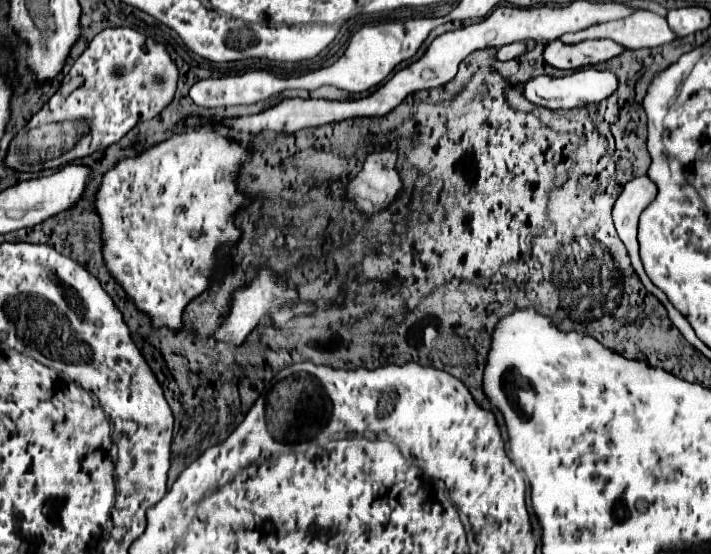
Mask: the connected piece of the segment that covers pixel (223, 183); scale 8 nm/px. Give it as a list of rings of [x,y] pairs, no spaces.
[[[199,128],[173,134],[169,140],[151,146],[135,158],[123,158],[103,176],[97,192],[97,212],[103,220],[105,264],[113,278],[133,298],[137,308],[151,314],[157,326],[169,326],[173,330],[181,328],[185,306],[207,288],[221,256],[239,240],[241,230],[233,224],[233,216],[247,204],[247,198],[233,182],[221,178],[221,162],[243,162],[241,158],[245,158],[247,152],[249,150],[243,144],[215,134],[213,128]]]

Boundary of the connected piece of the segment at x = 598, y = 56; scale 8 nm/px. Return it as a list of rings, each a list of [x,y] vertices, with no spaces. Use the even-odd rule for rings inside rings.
[[[561,40],[551,42],[545,48],[545,62],[559,70],[577,70],[583,66],[595,66],[601,62],[607,62],[619,54],[623,54],[625,48],[613,40],[587,40],[573,46],[563,44]]]

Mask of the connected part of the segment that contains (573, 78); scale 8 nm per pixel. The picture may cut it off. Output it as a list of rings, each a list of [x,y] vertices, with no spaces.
[[[587,68],[587,70],[577,70],[571,76],[563,76],[563,78],[553,78],[553,76],[533,78],[525,84],[525,98],[549,110],[573,110],[573,108],[583,108],[587,104],[605,100],[611,94],[615,94],[617,88],[619,88],[619,80],[613,72]]]

